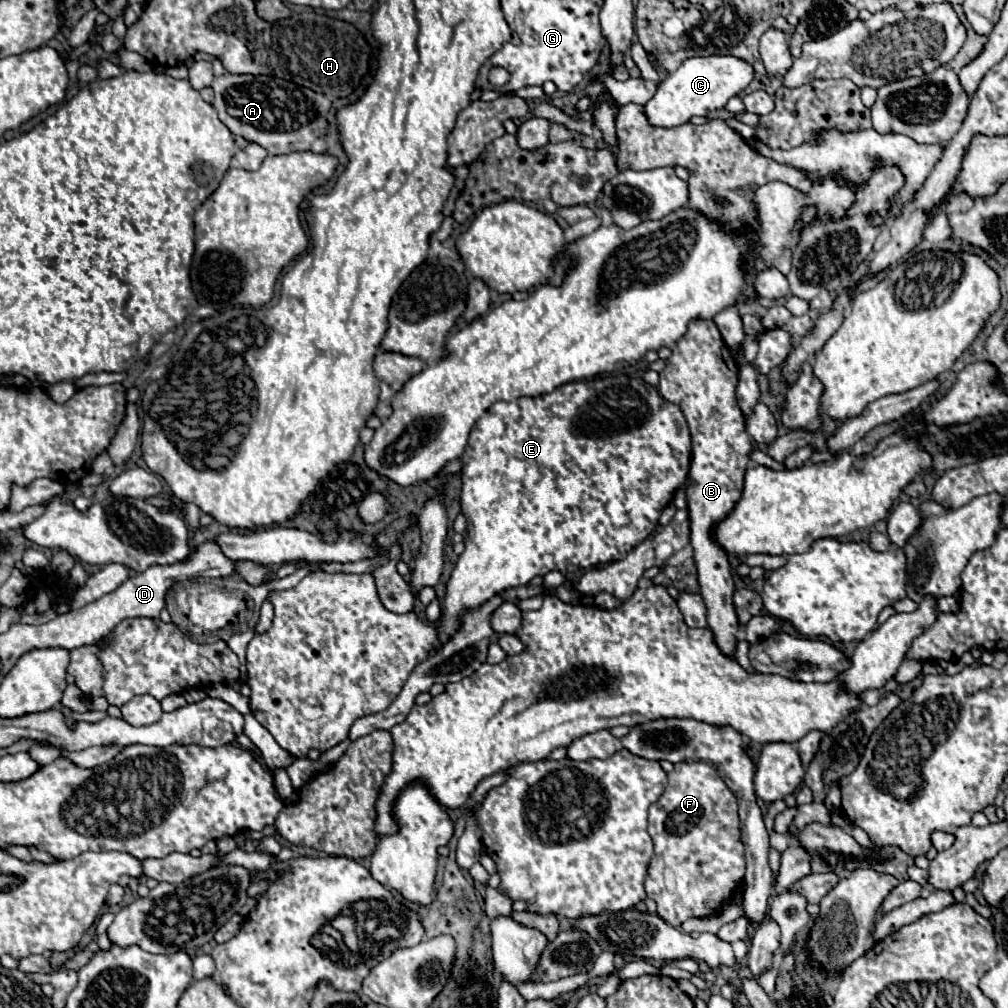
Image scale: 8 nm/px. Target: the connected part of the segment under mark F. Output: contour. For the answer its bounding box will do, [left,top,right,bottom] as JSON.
[645,764,745,928]

